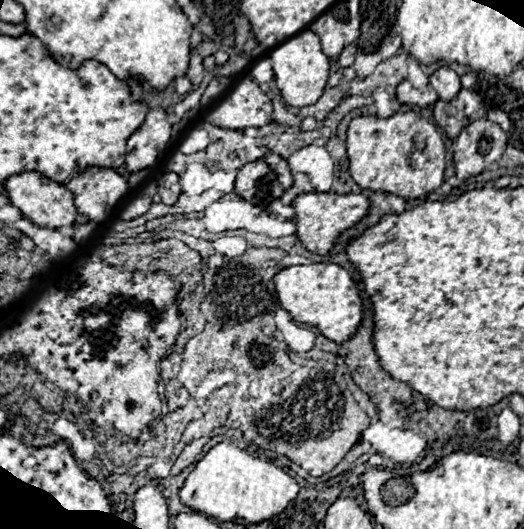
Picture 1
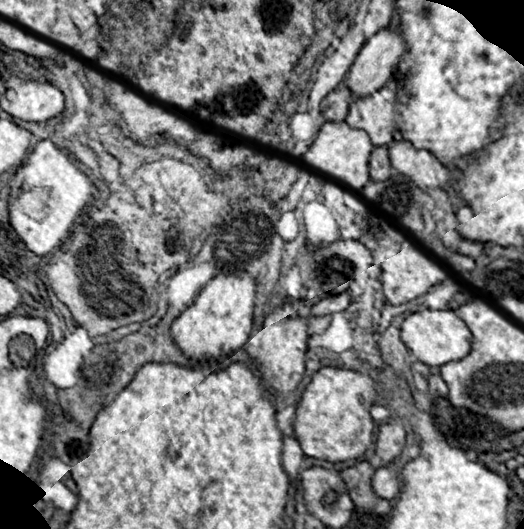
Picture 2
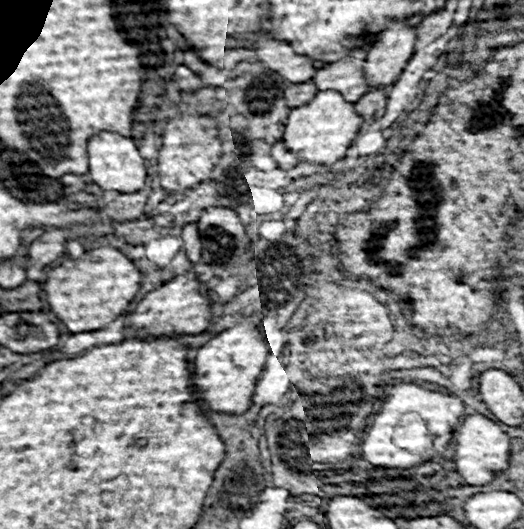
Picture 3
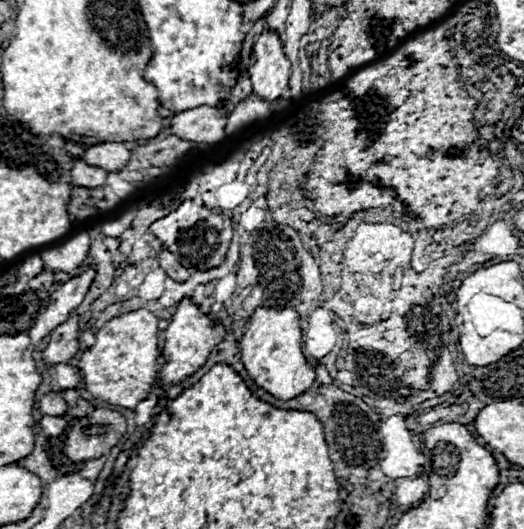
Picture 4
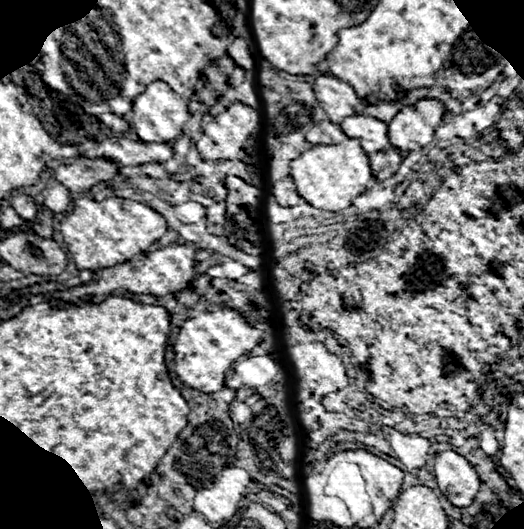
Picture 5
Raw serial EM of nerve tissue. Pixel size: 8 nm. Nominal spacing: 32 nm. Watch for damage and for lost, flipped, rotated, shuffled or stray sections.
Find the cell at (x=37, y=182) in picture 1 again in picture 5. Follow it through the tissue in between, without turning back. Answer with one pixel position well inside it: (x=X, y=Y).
(x=412, y=128)

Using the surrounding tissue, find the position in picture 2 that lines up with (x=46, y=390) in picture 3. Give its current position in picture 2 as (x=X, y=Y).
(x=262, y=508)

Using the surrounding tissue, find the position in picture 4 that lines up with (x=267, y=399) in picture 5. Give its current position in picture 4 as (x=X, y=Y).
(x=349, y=351)

